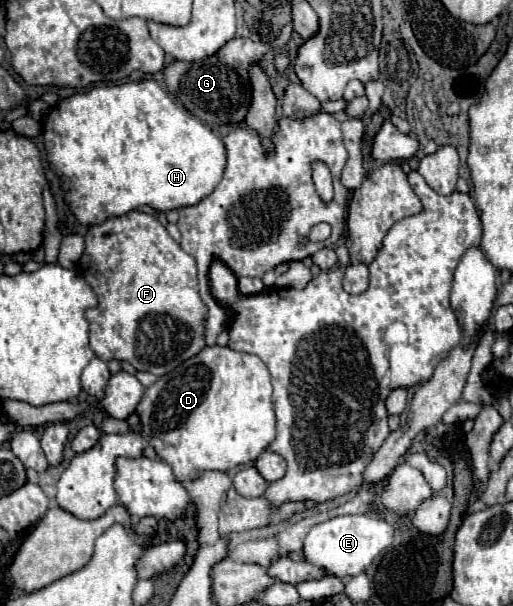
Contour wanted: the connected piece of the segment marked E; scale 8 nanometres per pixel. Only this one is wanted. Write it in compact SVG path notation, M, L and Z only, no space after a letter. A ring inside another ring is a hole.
M378 513L334 517L330 521L324 521L312 527L308 537L304 539L304 557L308 563L324 567L340 579L354 577L358 573L364 573L374 561L374 557L386 547L390 547L394 533L396 533L394 525Z

